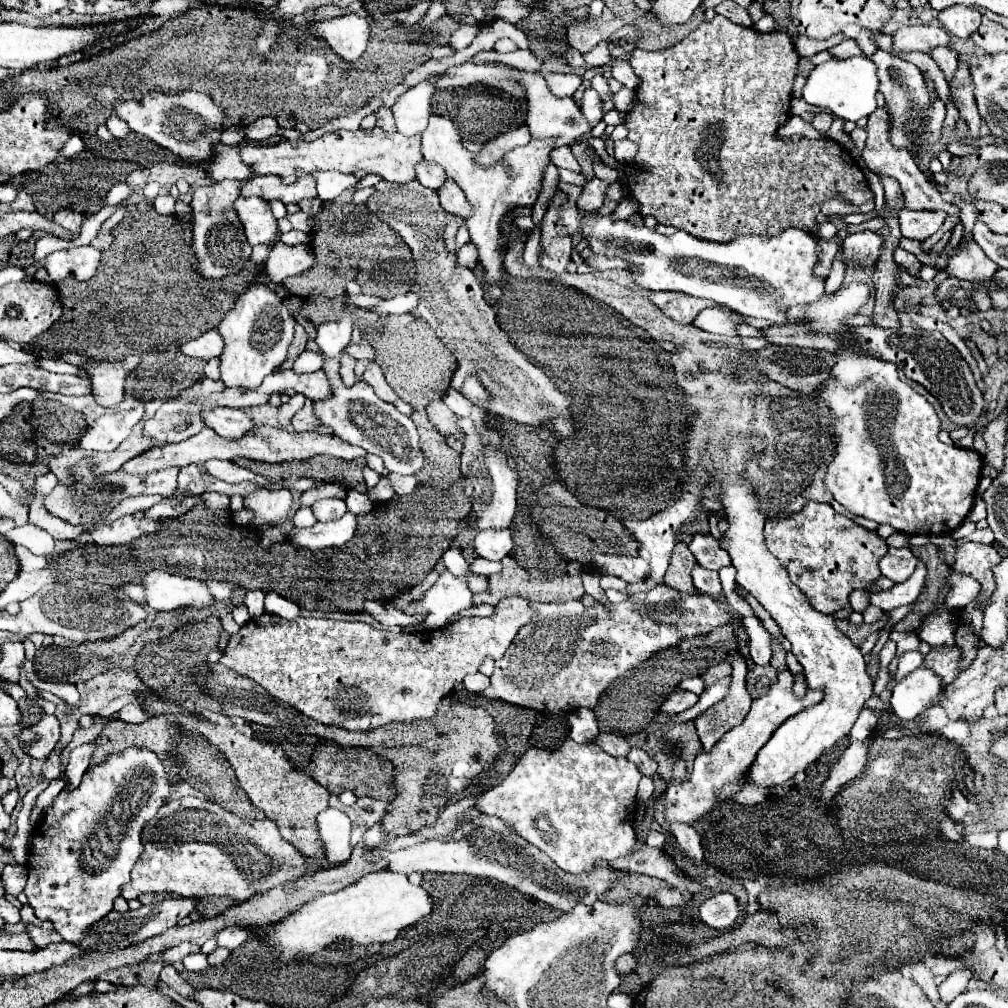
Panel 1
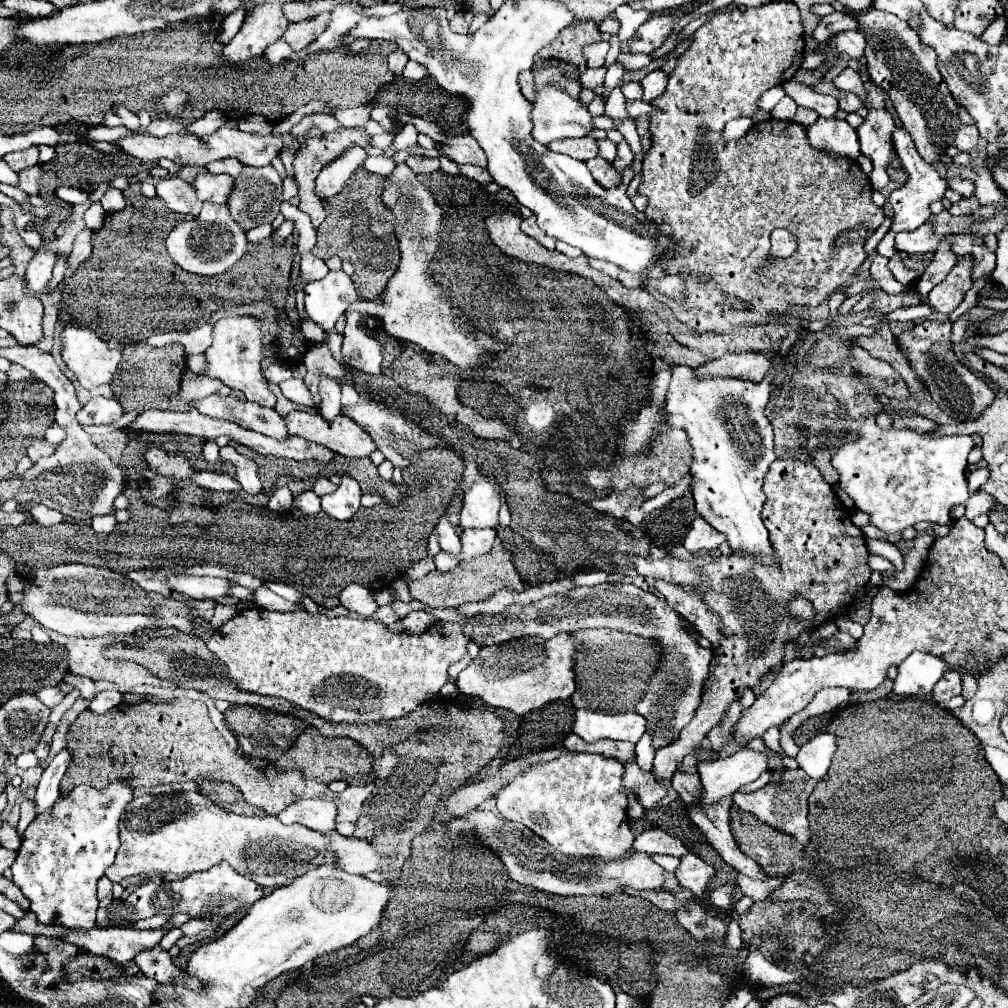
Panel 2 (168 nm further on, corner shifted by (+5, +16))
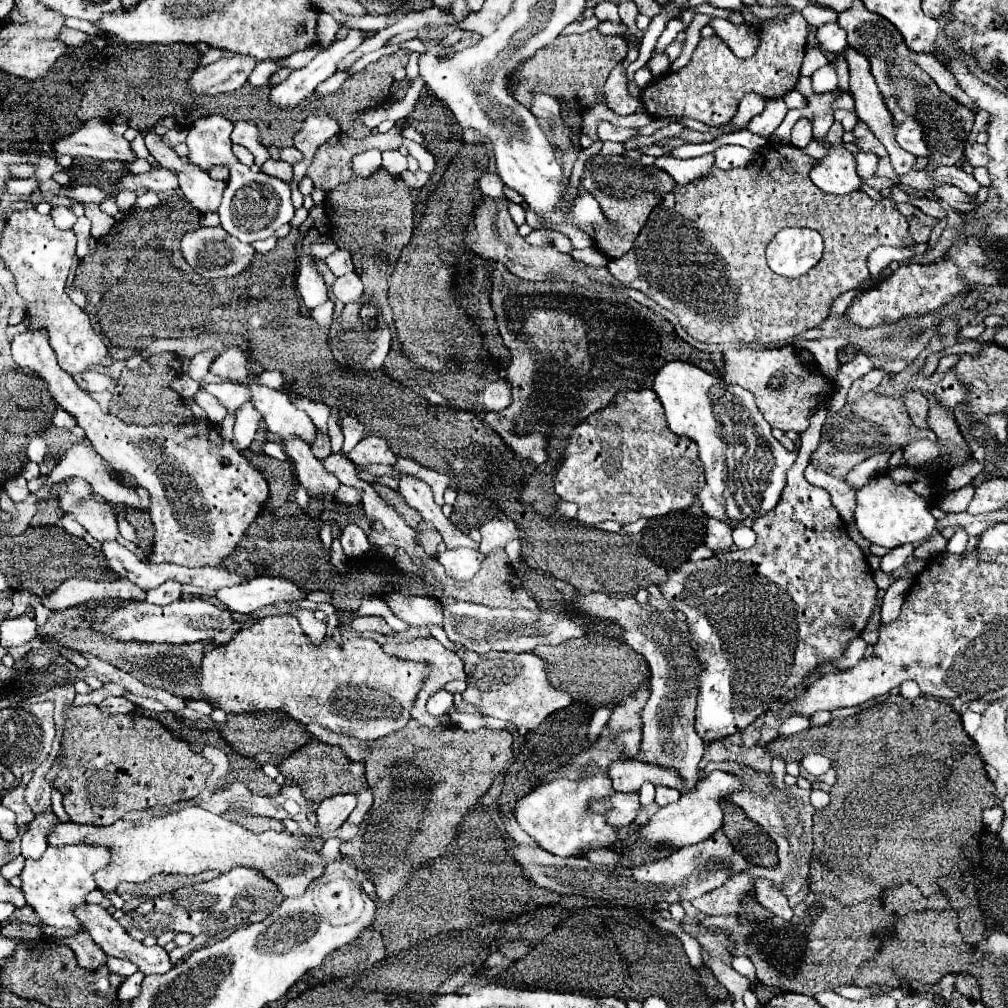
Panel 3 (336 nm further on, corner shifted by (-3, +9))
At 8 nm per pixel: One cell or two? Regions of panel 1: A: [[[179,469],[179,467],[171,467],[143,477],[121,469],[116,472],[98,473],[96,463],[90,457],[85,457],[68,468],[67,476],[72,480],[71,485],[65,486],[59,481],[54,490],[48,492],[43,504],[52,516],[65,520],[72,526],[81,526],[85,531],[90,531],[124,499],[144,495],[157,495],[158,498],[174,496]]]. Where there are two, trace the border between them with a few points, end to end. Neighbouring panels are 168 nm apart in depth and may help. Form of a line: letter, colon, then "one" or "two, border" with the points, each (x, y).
A: one

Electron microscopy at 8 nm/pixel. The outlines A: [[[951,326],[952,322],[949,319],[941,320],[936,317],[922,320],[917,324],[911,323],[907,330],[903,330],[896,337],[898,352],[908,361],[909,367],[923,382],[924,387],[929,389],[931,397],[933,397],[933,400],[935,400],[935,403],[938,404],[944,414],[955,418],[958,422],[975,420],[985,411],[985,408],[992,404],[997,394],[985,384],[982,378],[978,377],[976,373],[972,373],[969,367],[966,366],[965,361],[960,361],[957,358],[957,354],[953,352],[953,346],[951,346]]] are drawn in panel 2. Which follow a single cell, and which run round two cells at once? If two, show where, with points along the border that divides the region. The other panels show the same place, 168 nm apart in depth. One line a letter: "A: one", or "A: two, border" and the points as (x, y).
A: one

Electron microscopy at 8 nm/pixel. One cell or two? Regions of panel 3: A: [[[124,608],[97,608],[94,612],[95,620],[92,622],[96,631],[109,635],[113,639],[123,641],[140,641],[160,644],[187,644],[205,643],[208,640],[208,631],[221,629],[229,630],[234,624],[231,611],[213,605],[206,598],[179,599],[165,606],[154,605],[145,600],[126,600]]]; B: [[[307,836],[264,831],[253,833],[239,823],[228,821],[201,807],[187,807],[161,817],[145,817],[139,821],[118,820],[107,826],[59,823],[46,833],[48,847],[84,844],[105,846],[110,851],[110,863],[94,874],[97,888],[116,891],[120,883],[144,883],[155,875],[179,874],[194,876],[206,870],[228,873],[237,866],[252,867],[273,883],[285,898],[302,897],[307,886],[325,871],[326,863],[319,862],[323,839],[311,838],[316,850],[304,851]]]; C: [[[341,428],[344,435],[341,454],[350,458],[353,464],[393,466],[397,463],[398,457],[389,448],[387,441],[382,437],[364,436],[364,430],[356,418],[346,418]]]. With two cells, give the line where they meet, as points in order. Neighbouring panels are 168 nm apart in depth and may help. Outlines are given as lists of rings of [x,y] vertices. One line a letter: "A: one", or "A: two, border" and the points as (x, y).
A: one
B: one
C: two, border (364, 437), (347, 454), (348, 457)

